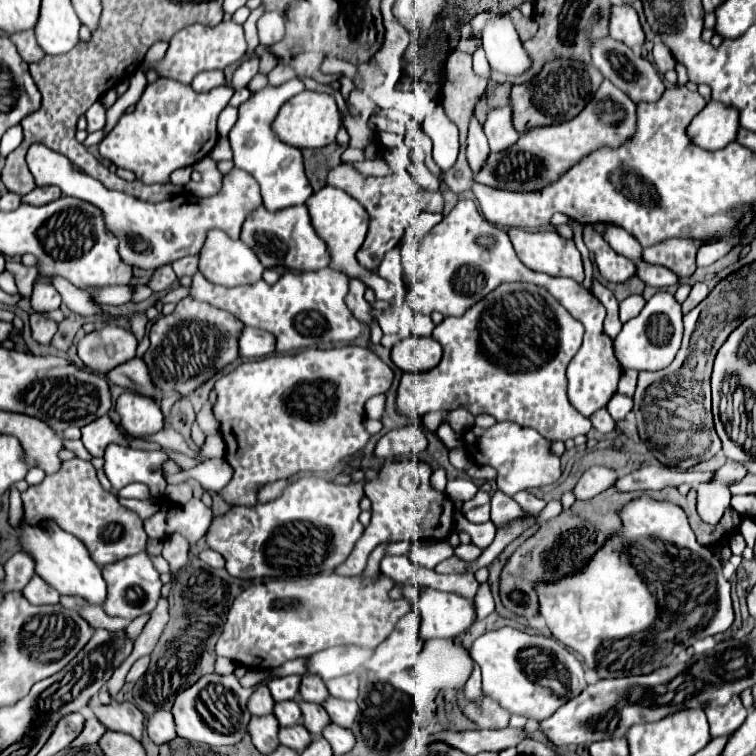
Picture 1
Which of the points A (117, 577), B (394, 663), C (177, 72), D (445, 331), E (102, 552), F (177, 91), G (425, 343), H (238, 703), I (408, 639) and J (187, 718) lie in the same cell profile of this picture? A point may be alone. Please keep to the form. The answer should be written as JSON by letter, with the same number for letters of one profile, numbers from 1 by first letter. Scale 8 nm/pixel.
{"A":1,"B":2,"C":3,"D":4,"E":5,"F":6,"G":7,"H":8,"I":2,"J":8}

